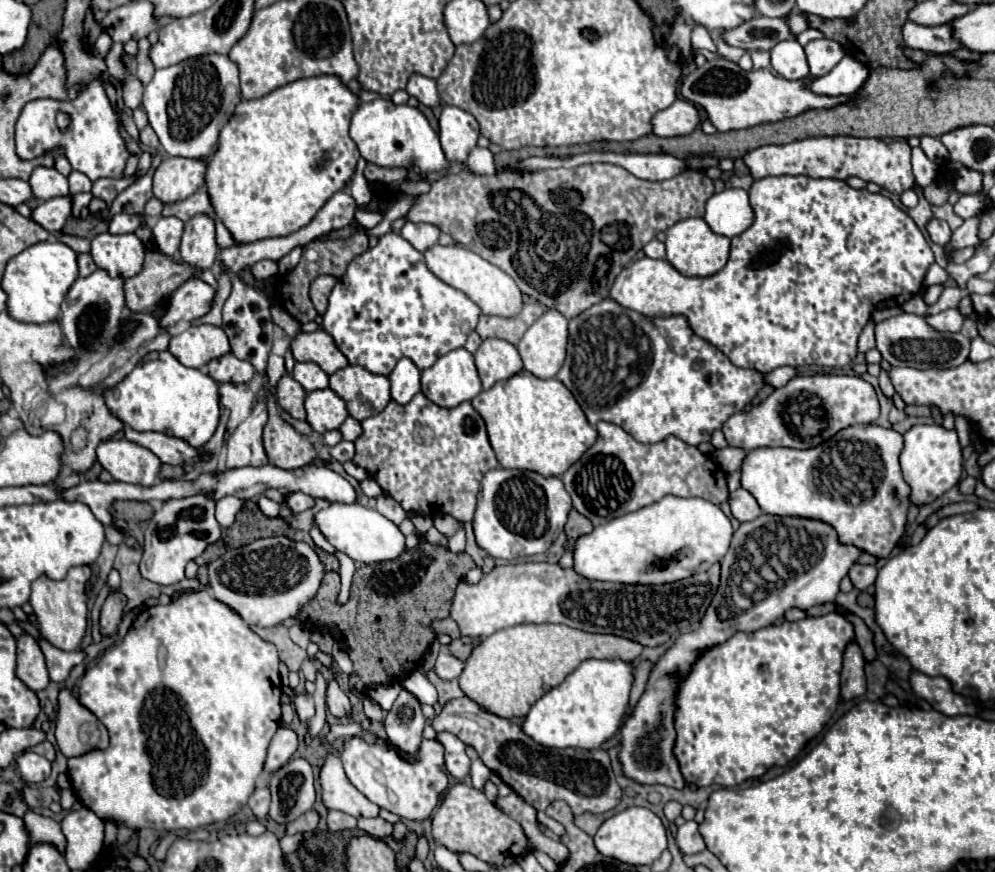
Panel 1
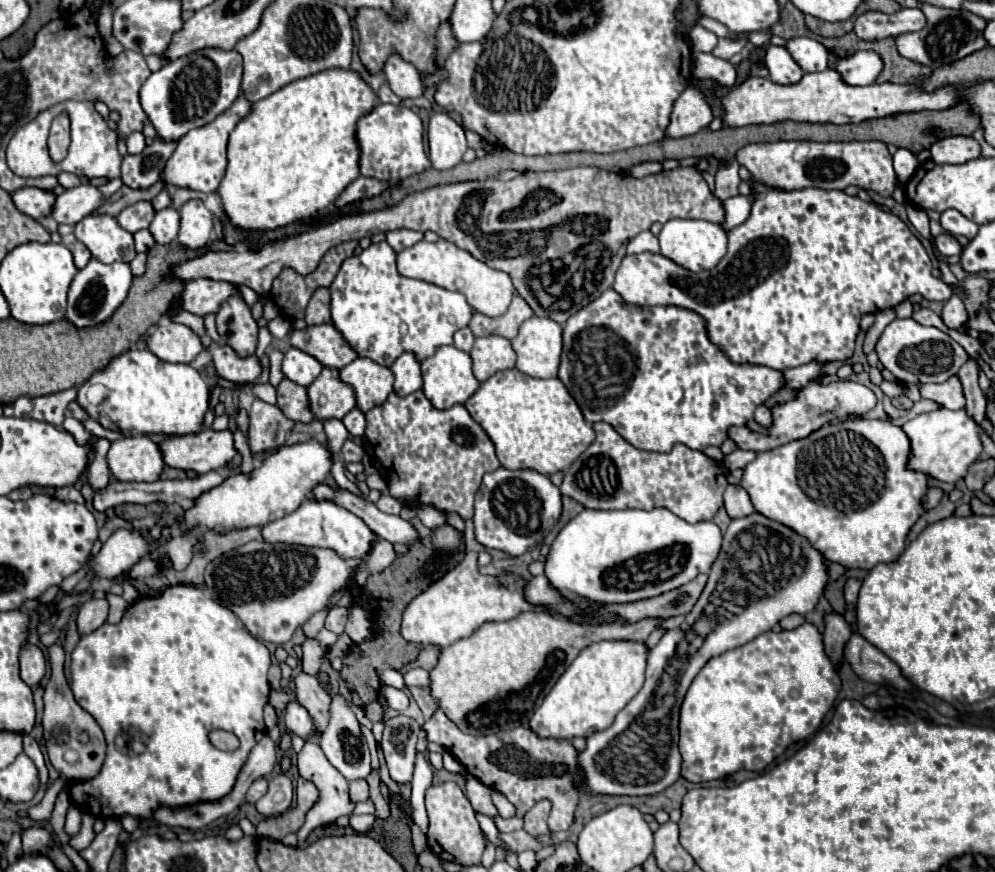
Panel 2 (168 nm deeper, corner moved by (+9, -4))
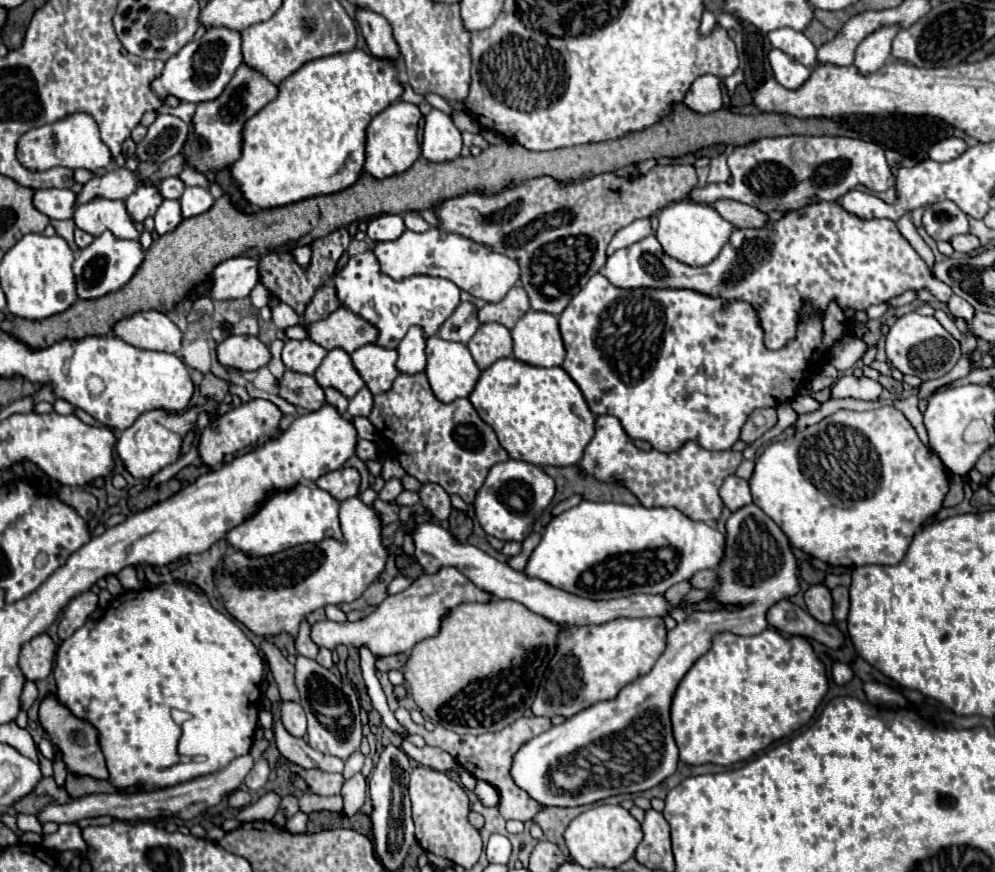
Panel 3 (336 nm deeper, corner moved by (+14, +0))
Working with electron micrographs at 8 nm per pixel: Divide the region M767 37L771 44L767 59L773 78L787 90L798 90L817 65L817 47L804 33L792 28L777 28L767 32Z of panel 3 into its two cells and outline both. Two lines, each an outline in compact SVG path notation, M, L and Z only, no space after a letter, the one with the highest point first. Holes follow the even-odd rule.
M777 28L767 32L771 49L782 50L786 55L798 60L808 68L817 65L817 47L814 47L811 40L804 33L792 30L792 28Z
M771 49L767 59L773 71L773 78L787 90L798 90L812 74L813 68L799 64L798 60L794 60L782 50Z

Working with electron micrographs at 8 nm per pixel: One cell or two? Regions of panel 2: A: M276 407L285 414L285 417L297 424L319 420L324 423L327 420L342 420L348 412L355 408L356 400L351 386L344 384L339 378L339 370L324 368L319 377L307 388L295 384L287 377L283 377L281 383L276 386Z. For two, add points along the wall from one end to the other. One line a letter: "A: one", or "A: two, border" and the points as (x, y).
A: two, border (307, 388), (307, 407), (314, 419)

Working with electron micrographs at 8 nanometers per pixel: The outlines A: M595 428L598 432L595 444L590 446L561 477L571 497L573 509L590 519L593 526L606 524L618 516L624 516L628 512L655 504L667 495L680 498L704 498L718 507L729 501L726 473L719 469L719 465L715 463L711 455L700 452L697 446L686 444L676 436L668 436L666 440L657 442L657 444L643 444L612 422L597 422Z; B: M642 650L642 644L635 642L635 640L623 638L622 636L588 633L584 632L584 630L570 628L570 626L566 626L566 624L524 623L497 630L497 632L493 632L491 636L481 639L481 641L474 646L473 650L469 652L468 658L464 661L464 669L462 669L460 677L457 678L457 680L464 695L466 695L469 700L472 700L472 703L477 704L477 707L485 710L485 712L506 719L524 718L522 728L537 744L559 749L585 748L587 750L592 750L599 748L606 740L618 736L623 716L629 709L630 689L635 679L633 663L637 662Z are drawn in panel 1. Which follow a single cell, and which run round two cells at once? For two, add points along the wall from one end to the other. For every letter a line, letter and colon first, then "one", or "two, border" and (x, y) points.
A: one
B: two, border (632, 663), (618, 656), (611, 658), (587, 657), (559, 683), (547, 690), (523, 717)

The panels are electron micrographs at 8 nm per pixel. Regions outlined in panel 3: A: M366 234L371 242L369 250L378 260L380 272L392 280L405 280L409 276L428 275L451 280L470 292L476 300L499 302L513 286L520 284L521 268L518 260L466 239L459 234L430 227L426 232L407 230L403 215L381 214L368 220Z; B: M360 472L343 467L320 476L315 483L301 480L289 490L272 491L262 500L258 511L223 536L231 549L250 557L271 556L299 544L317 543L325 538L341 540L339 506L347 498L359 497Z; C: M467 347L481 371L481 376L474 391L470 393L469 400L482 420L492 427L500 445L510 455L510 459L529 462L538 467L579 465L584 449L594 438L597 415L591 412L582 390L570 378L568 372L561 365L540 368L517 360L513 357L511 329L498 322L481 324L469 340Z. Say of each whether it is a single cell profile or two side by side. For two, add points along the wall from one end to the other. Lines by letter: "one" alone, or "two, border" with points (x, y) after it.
A: two, border (406, 228), (396, 239), (371, 243)
B: two, border (314, 485), (327, 491), (339, 503)
C: two, border (512, 357), (500, 357), (481, 371)

